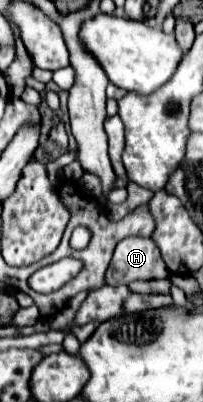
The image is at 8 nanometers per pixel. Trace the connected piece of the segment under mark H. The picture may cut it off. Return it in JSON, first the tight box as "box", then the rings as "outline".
{"box":[107,236,169,284],"outline":[[[131,236],[117,244],[107,270],[107,284],[131,284],[135,280],[169,278],[169,270],[151,238]]]}

